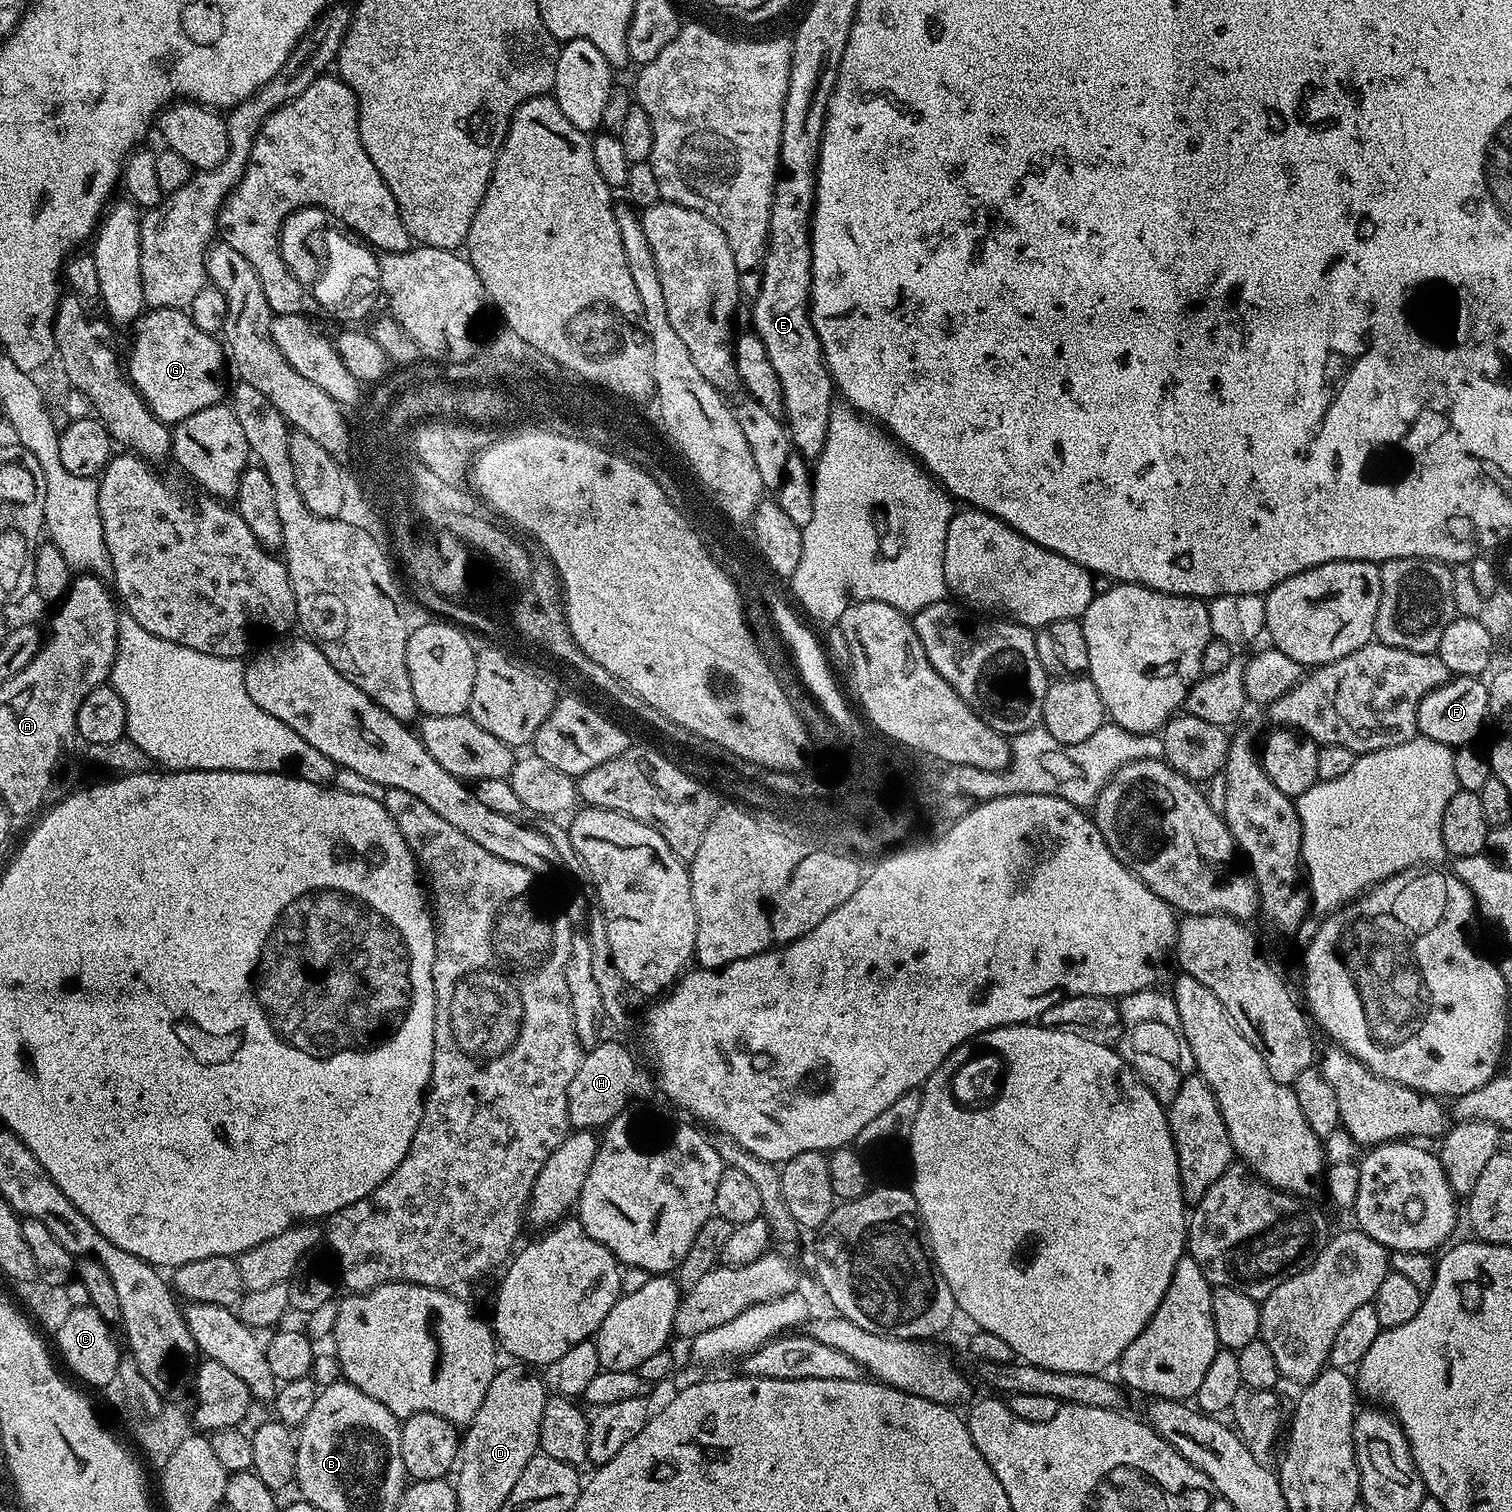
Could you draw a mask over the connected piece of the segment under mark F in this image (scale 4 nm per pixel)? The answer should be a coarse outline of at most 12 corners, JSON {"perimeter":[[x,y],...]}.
{"perimeter":[[1452,676],[1418,706],[1419,735],[1455,750],[1485,731],[1488,685]]}

